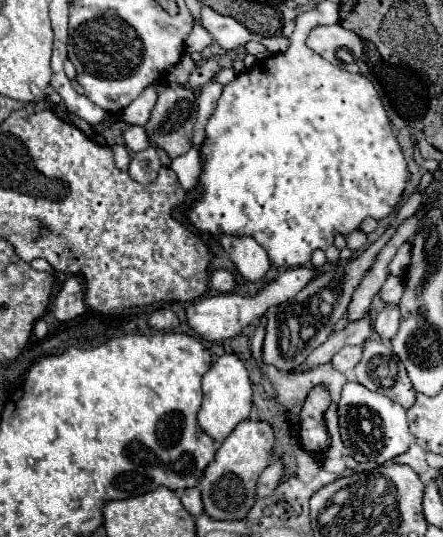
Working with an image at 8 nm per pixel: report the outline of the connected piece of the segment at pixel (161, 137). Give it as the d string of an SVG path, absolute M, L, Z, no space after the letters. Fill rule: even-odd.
M174 83L174 85L166 87L166 91L158 97L158 103L150 115L150 123L146 125L146 131L148 131L150 141L164 147L168 151L170 159L174 159L174 157L190 151L194 119L196 119L196 95L194 95L194 91L184 87L184 85Z

